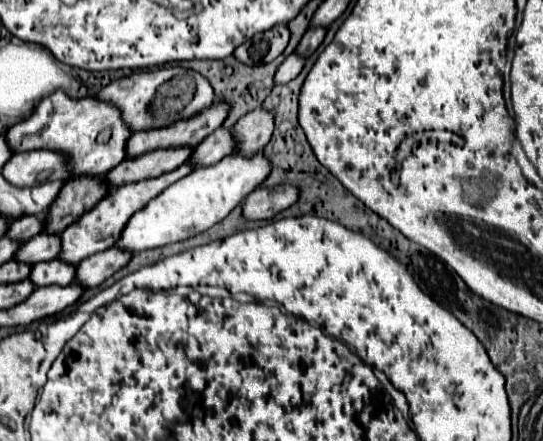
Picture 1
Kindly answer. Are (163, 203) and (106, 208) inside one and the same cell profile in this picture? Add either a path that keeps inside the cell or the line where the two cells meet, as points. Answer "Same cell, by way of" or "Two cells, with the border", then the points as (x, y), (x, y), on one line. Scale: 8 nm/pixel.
Two cells, with the border (119, 235), (121, 235), (121, 231), (129, 222), (129, 219), (137, 211), (143, 209), (151, 199), (157, 197), (169, 185), (179, 181)

